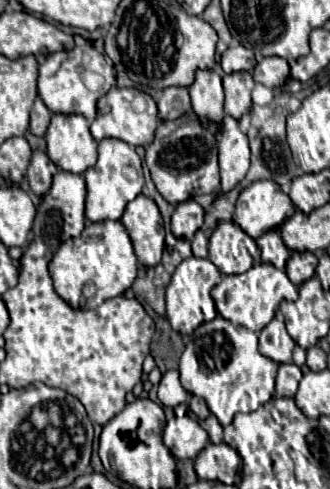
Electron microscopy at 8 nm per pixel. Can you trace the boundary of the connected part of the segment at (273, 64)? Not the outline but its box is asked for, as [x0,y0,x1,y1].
[253,56,289,88]

